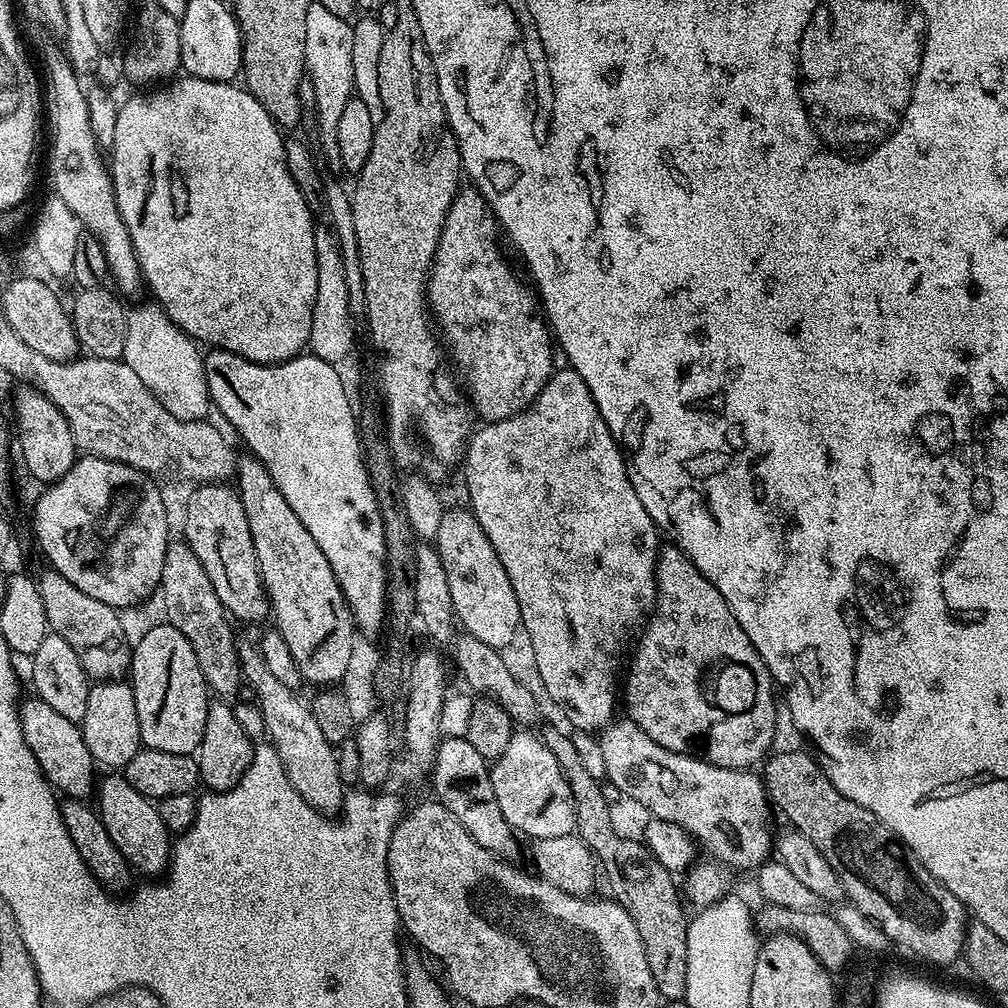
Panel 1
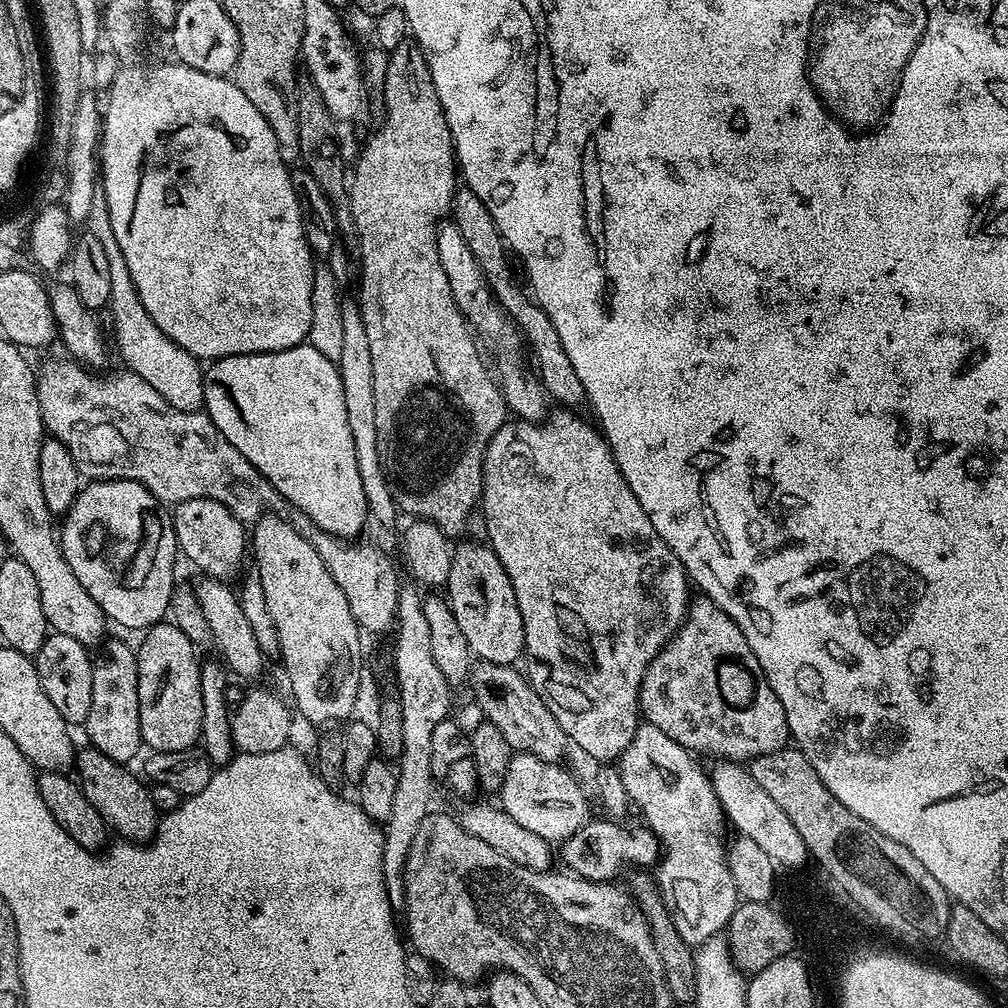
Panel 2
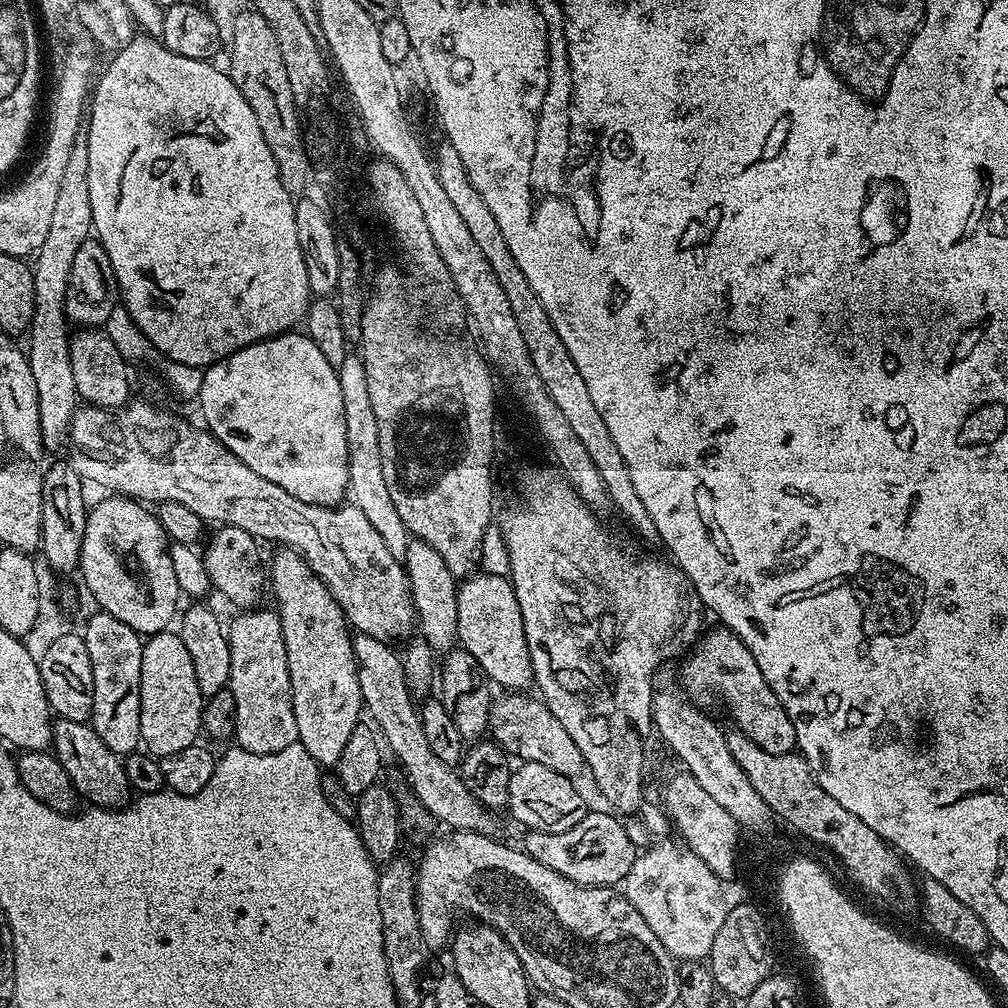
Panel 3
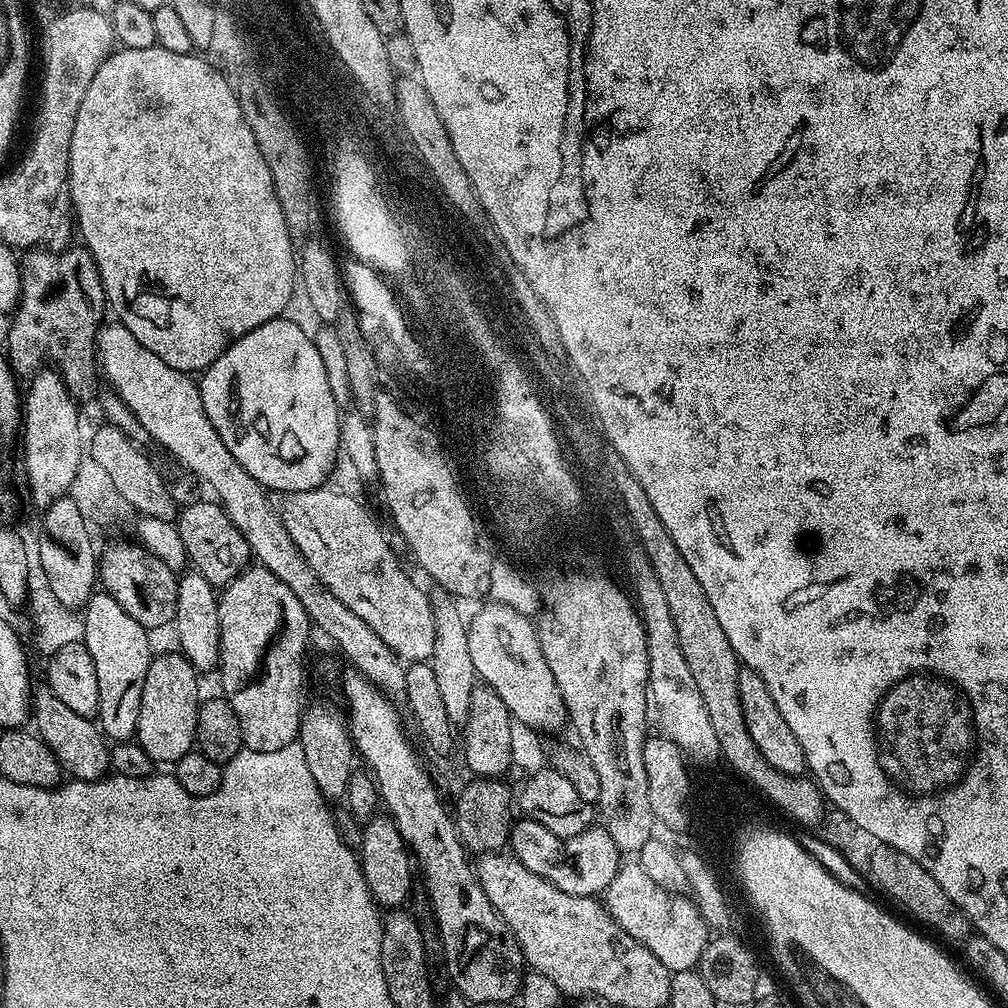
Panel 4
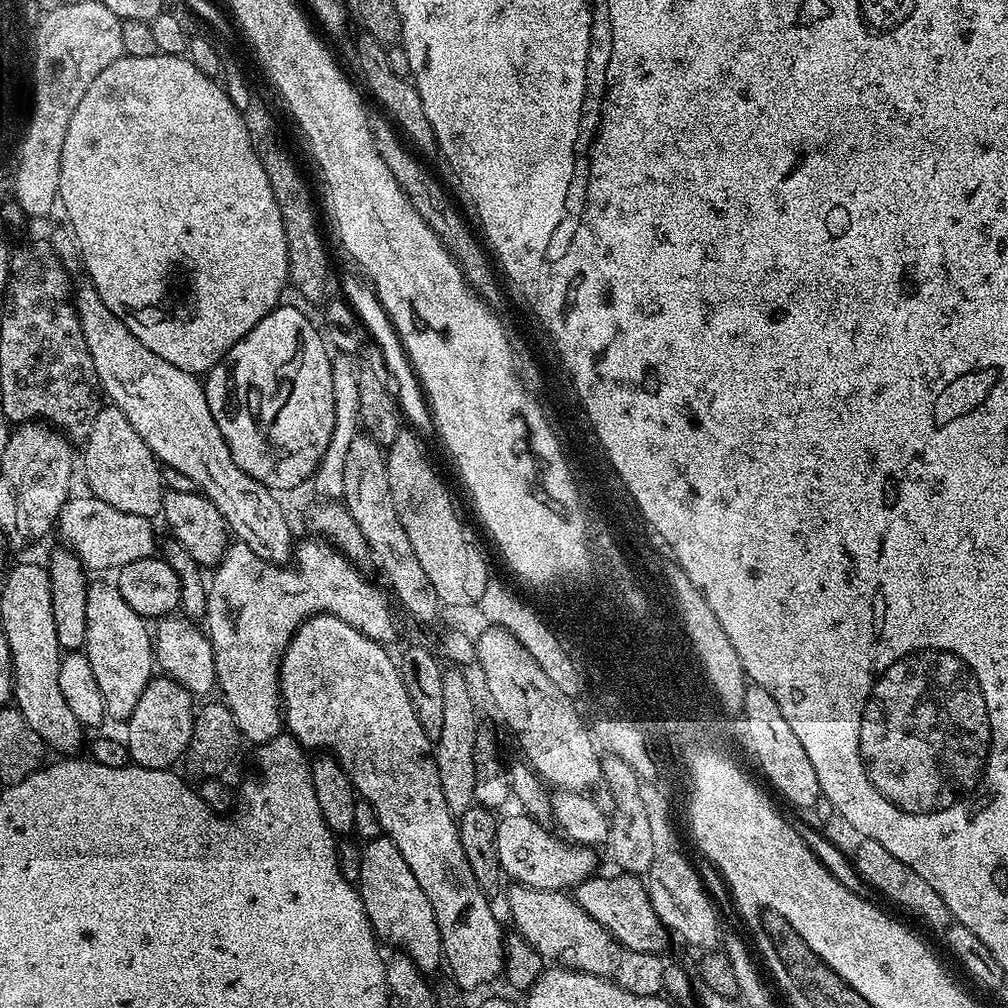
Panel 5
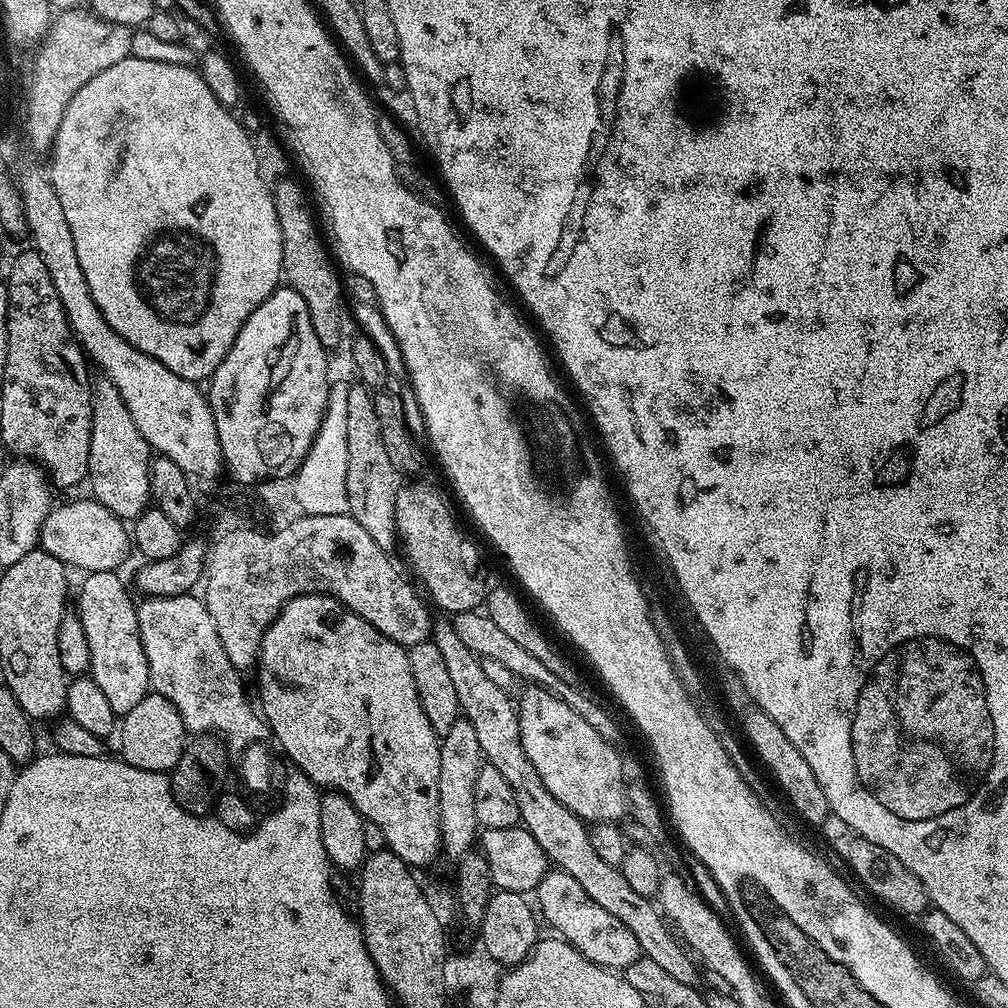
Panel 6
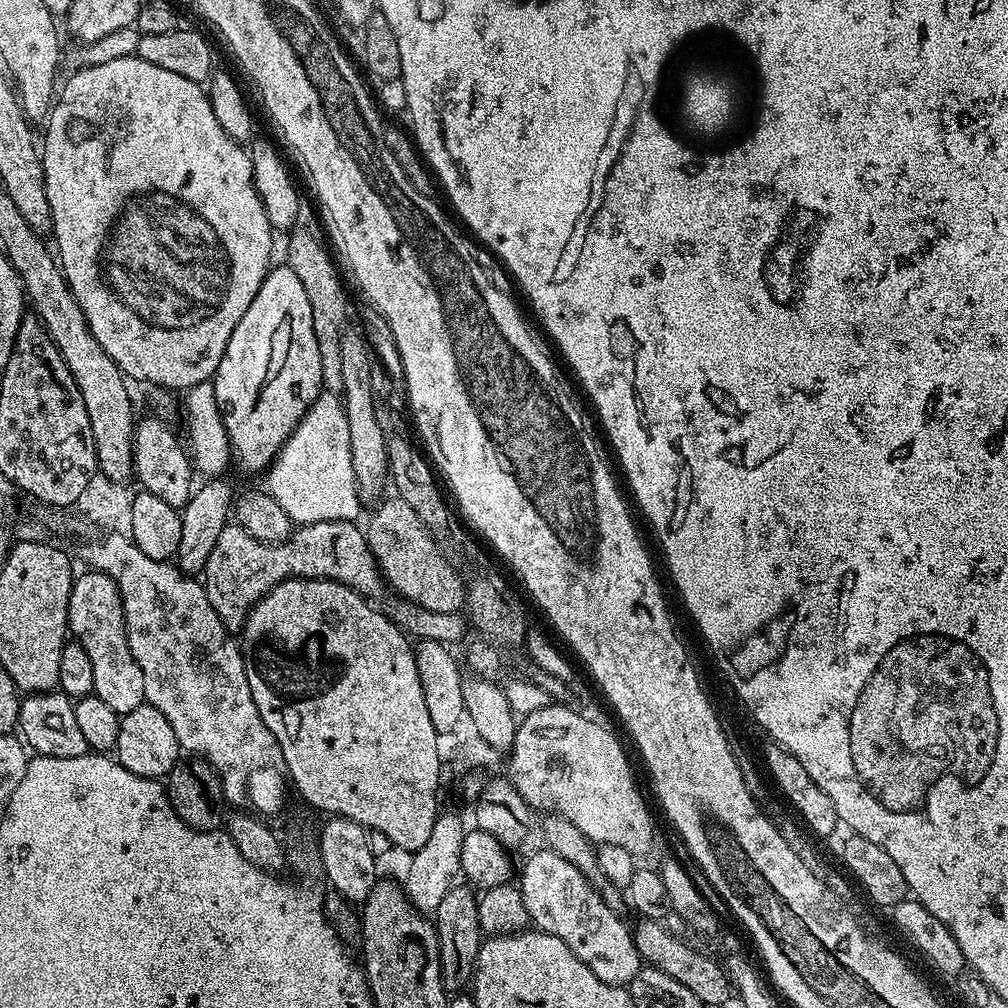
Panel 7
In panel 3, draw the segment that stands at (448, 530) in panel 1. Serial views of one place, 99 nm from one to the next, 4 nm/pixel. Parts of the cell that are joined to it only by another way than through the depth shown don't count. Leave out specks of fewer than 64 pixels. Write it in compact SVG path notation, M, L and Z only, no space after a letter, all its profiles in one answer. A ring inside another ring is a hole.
M483 570L467 577L457 587L456 597L458 598L458 630L456 635L459 643L482 666L489 681L493 685L501 684L504 690L524 690L527 684L533 683L532 663L530 662L530 650L526 646L526 630L522 626L522 610L518 606L516 592L512 589L512 582L508 576L490 574Z

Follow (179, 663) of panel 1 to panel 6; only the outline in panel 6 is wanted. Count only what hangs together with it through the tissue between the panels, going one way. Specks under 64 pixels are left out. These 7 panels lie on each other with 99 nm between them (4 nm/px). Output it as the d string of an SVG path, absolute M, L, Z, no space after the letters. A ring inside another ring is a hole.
M149 691L148 696L142 698L142 702L138 702L138 706L134 706L134 710L130 710L122 717L118 724L119 736L119 755L125 762L130 766L138 766L138 770L154 770L165 774L171 773L178 758L182 758L182 750L186 743L186 729L182 722L182 714L178 714L178 710L174 706L174 702L170 702L170 698L154 691Z

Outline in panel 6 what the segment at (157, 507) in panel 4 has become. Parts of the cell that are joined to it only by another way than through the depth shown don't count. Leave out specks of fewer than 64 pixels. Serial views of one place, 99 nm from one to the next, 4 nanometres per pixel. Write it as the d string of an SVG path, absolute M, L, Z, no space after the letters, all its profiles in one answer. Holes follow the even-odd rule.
M107 378L95 381L92 390L92 433L90 434L90 458L88 459L87 483L92 483L91 495L102 506L109 508L117 519L131 522L150 507L152 491L150 490L149 467L154 453L148 447L146 438L142 438L142 430L134 426L134 418L130 418L130 410L126 410L126 402L122 402L122 394L118 394L118 386L114 386Z

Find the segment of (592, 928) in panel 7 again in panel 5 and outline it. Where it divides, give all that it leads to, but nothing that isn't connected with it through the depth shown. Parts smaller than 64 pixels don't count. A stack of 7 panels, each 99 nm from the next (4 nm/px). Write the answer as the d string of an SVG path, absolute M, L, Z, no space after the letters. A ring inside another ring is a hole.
M600 874L577 884L574 889L574 899L594 922L603 926L622 946L635 952L663 953L668 944L670 932L659 920L654 906L648 900L645 881L631 874L615 874L609 880L603 880Z

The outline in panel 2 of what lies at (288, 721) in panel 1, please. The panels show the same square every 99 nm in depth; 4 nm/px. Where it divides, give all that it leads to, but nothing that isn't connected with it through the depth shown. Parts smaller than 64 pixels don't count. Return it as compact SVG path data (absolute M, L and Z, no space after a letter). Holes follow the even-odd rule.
M205 575L199 579L196 584L193 583L192 589L209 626L211 643L220 647L219 659L233 677L241 676L244 680L252 680L248 682L259 681L256 679L264 672L266 657L254 639L254 629L251 628L250 621L246 618L246 614L242 614L239 595L233 589L231 591L225 581Z

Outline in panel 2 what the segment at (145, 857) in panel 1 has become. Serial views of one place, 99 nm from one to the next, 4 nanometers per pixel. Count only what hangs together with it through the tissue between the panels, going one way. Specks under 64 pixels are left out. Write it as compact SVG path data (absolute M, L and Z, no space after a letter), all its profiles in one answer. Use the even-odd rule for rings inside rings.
M84 746L74 756L74 776L82 794L86 794L90 806L102 814L109 829L115 835L117 832L120 840L147 842L156 835L158 813L149 785L139 775L136 777L130 769L131 767L114 762L114 758L106 758L106 754L91 746Z

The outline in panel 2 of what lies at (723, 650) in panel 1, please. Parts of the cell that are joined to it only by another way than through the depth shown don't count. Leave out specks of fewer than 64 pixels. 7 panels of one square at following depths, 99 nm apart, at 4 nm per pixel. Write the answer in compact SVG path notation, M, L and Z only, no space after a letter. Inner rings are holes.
M697 595L688 605L688 614L675 636L653 658L640 687L640 711L649 724L658 726L666 738L674 738L689 752L709 752L721 761L751 762L754 758L774 754L789 743L786 710L778 702L778 694L764 677L750 642L738 626L709 596Z

